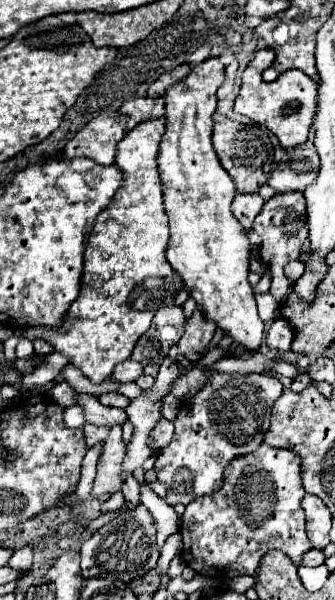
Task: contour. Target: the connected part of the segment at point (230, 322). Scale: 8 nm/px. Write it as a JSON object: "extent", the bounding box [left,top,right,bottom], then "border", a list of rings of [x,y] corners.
{"extent":[157,58,265,354],"border":[[[207,58],[165,92],[165,136],[157,164],[171,228],[167,260],[181,276],[197,308],[203,310],[203,316],[233,342],[239,342],[245,352],[253,354],[263,344],[265,326],[257,316],[255,296],[247,280],[249,240],[231,212],[231,202],[237,194],[235,184],[221,168],[211,144],[215,92],[223,78],[223,64],[217,58]]]}

